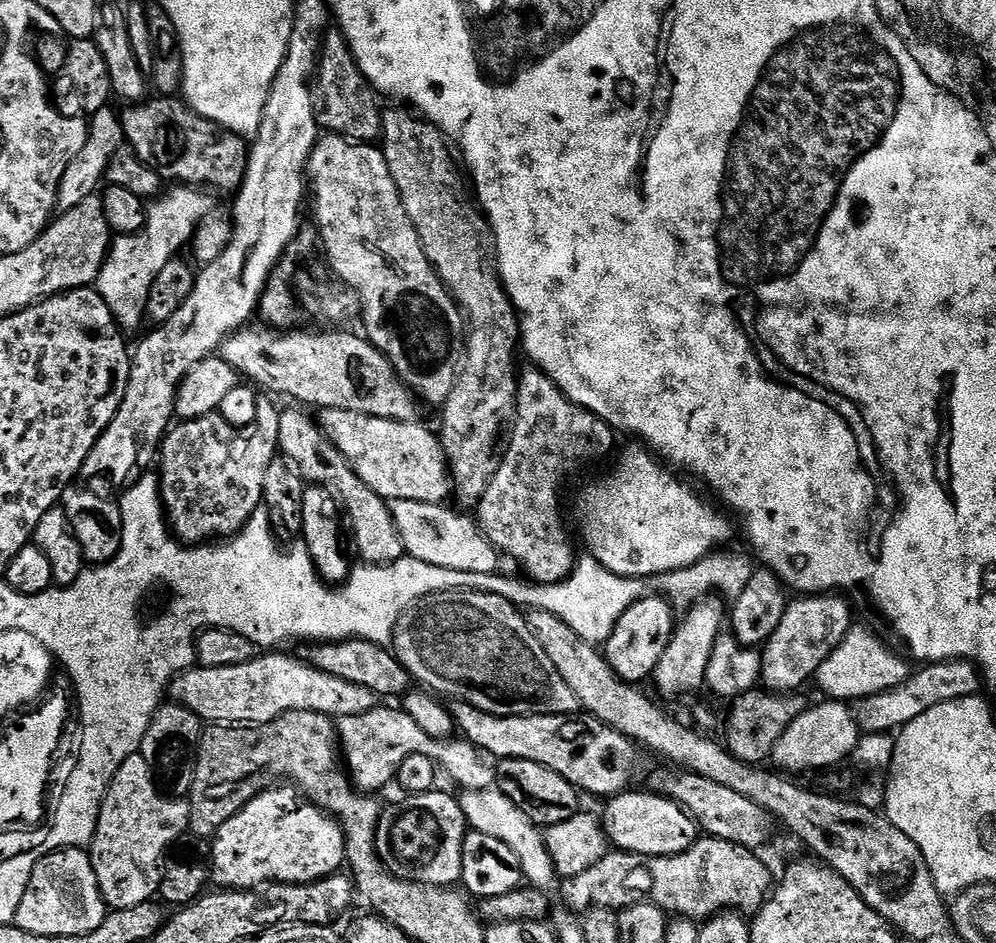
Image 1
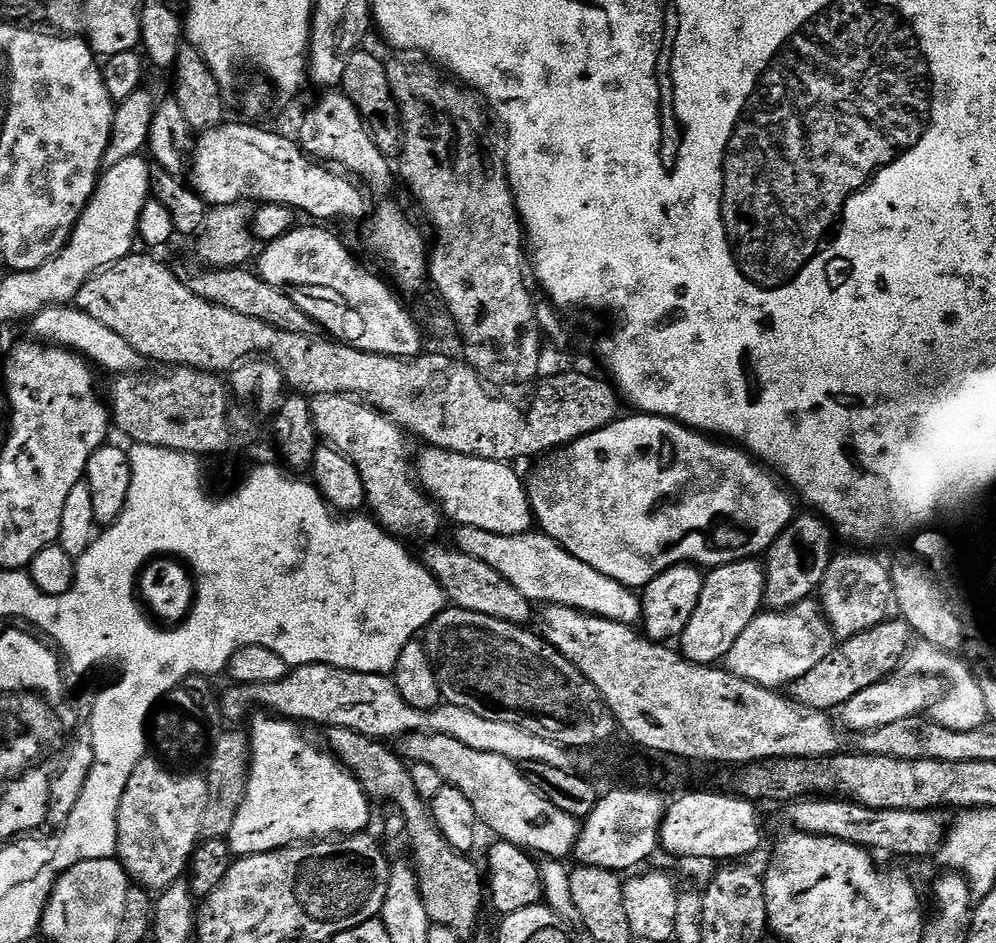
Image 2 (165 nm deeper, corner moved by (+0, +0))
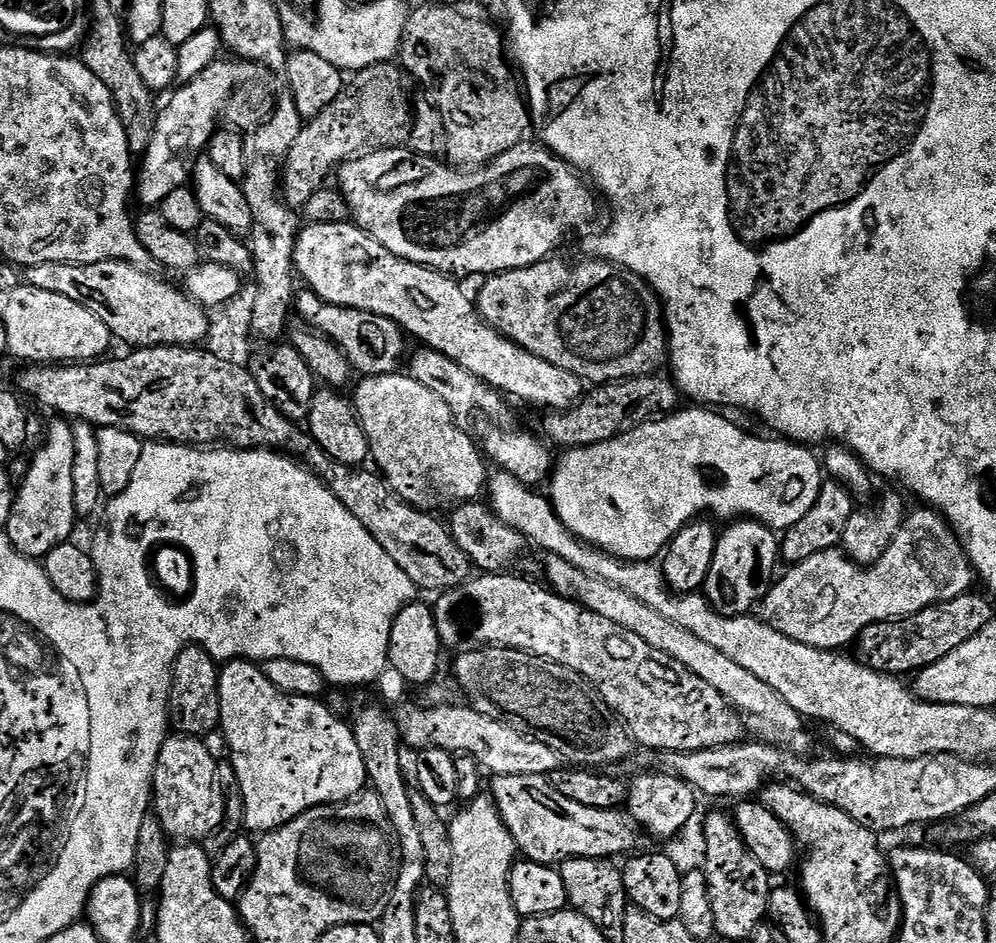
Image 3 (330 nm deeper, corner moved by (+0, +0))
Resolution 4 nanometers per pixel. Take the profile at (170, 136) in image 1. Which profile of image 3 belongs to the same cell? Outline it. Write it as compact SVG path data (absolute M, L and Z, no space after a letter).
M408 146L391 148L381 152L371 152L365 156L358 157L357 160L349 160L347 164L340 165L338 169L338 177L340 176L338 188L351 208L351 219L356 227L370 233L375 240L382 242L382 246L386 246L386 250L390 250L398 258L432 268L435 272L446 272L453 278L480 275L480 277L487 278L501 272L509 272L515 268L525 268L531 264L537 264L539 260L549 259L555 253L552 251L571 232L576 232L579 228L586 227L596 216L597 193L589 187L585 177L565 160L561 160L559 156L549 152L547 148L543 146L537 146L537 148L528 147L515 148L498 157L497 160L491 160L490 163L477 167L475 170L461 170L459 167L449 166L447 163L445 163L446 165L439 164L441 161L437 157L419 156L416 152L412 152Z

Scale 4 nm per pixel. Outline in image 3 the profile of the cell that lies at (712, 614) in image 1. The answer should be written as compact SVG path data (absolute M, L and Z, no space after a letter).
M741 518L725 528L728 529L721 531L716 541L714 558L702 592L716 612L726 617L743 616L763 601L774 583L772 571L776 568L776 560L781 559L780 540L773 529L757 520Z

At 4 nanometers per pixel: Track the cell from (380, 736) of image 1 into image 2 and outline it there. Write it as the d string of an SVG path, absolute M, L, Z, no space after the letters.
M411 732L399 744L399 755L405 761L434 766L445 785L462 790L462 794L470 798L470 806L474 806L477 821L483 827L485 824L490 831L497 832L501 841L517 844L529 854L550 860L563 861L575 853L576 839L580 833L578 820L548 801L529 782L516 761L498 754L470 750L454 738L433 732Z

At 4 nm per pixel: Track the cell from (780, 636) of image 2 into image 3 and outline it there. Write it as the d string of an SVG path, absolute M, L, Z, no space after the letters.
M927 506L921 509L921 512L916 512L913 516L911 513L905 519L886 554L874 566L856 564L843 551L831 548L789 567L789 572L781 580L779 577L764 596L760 606L764 610L763 617L792 641L836 652L845 649L842 647L850 642L855 643L867 626L913 616L932 604L941 604L964 595L973 587L974 569L964 553L963 543L952 525L939 512Z

